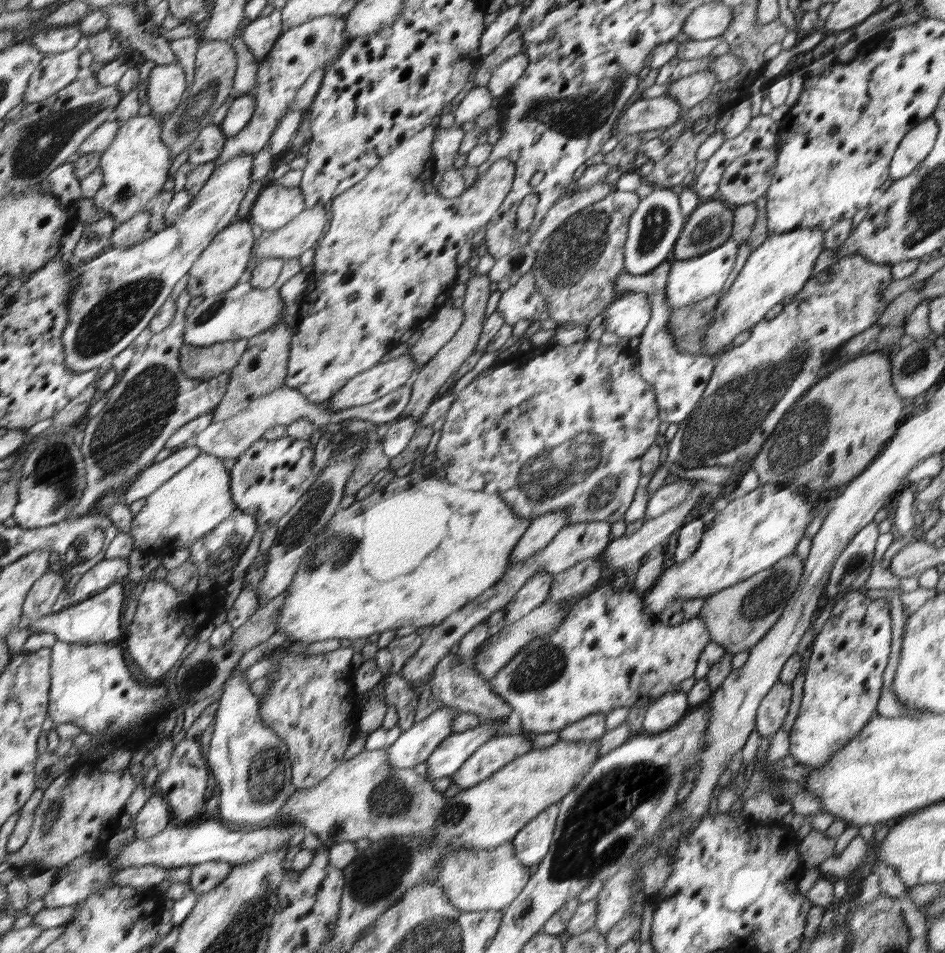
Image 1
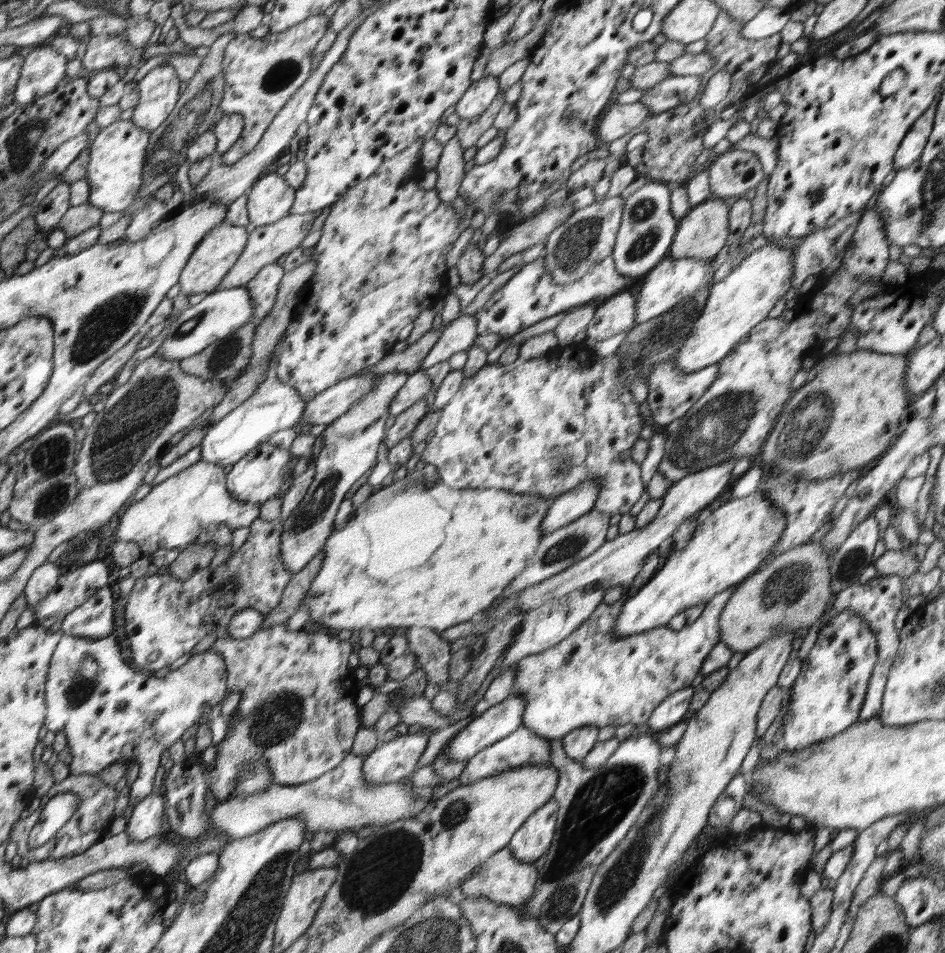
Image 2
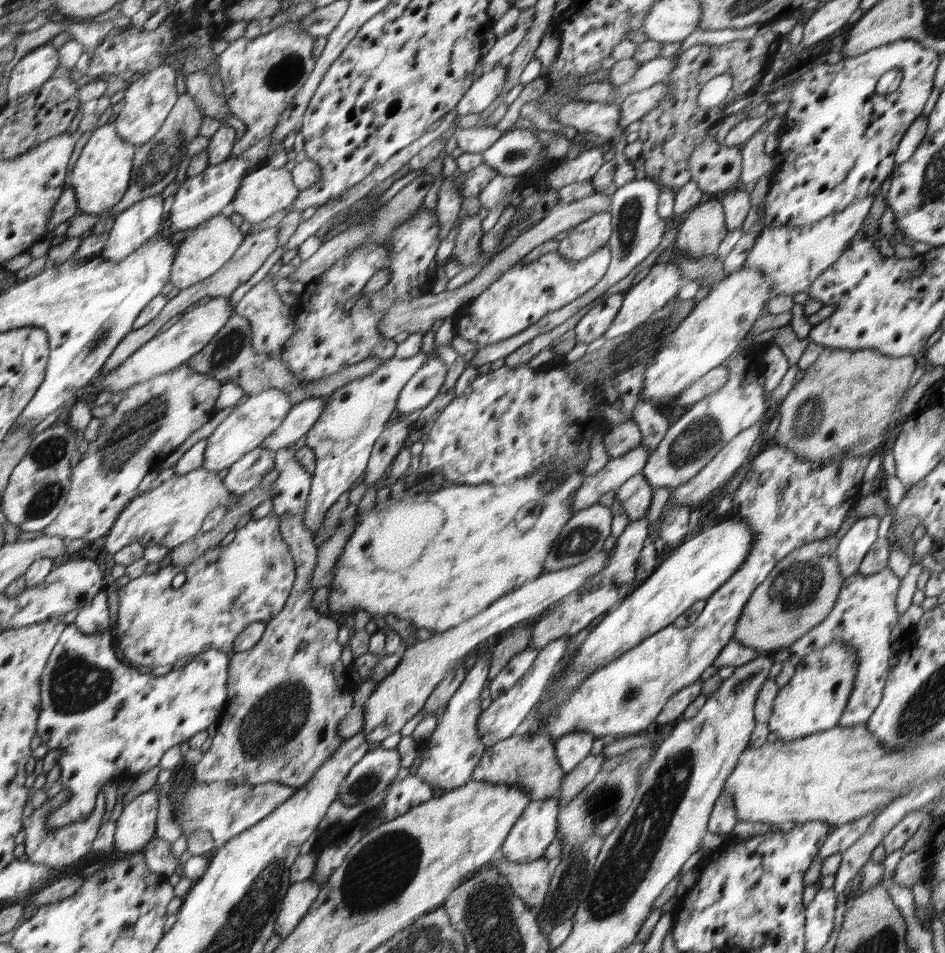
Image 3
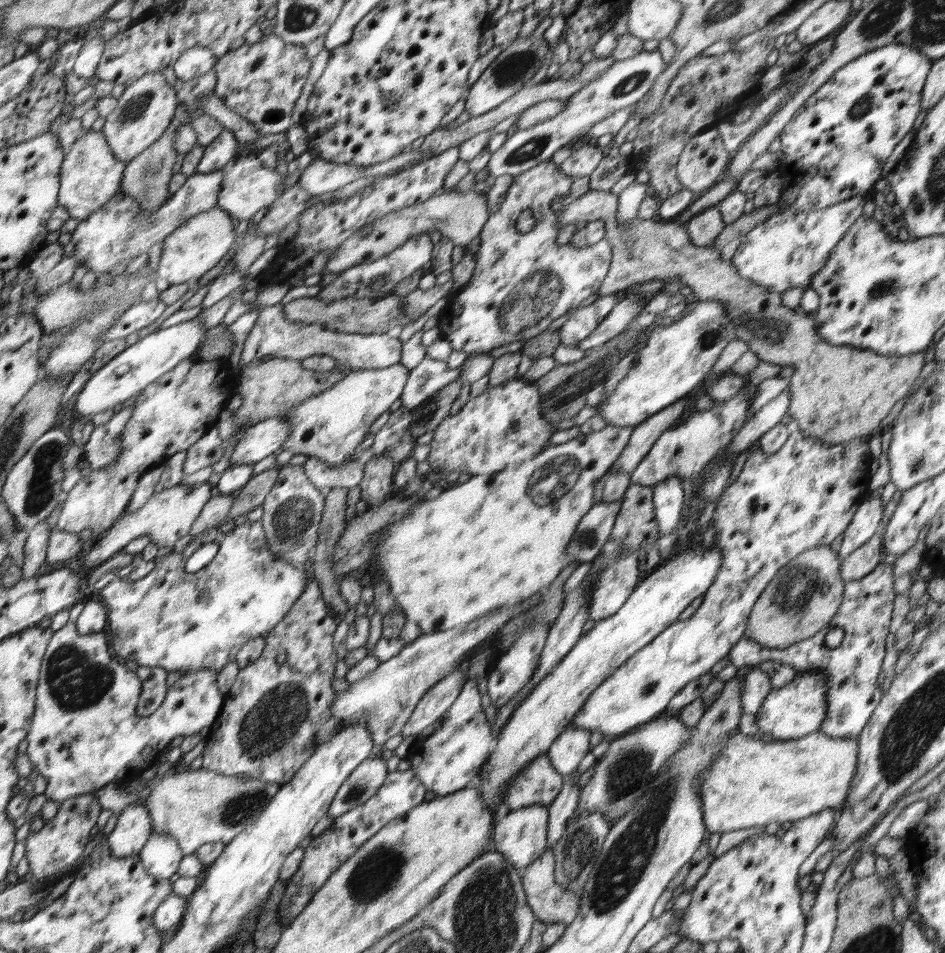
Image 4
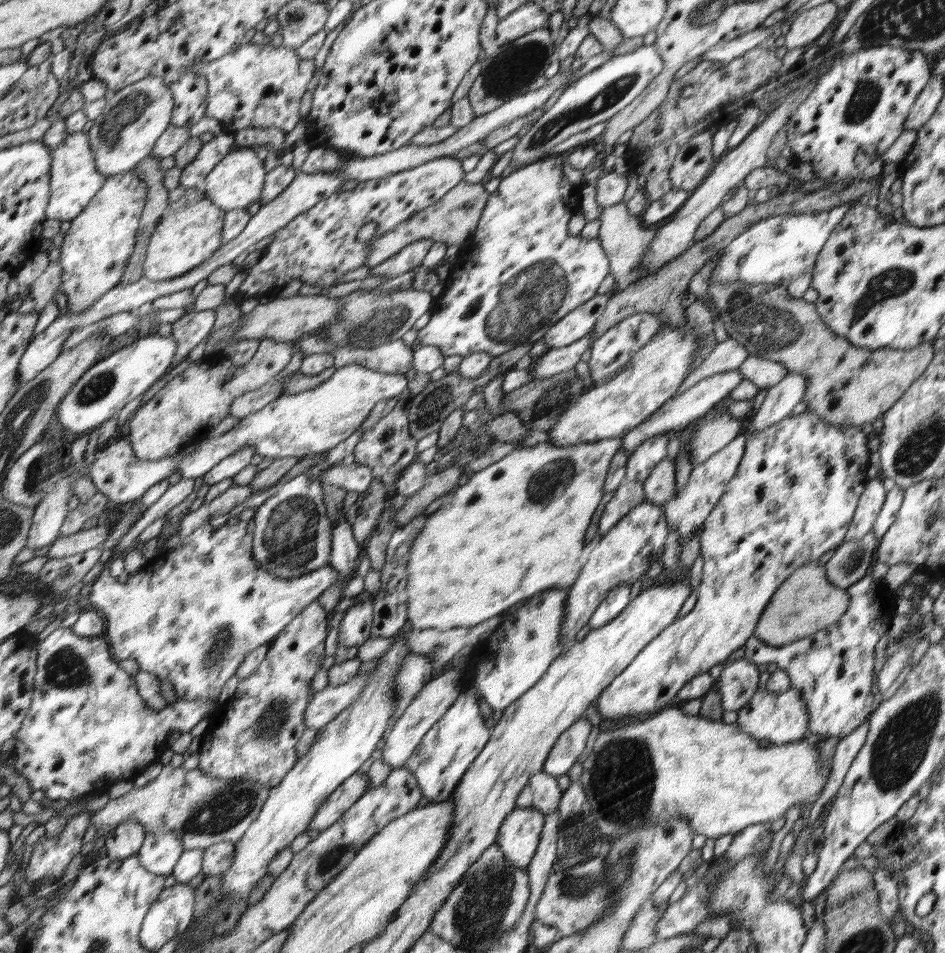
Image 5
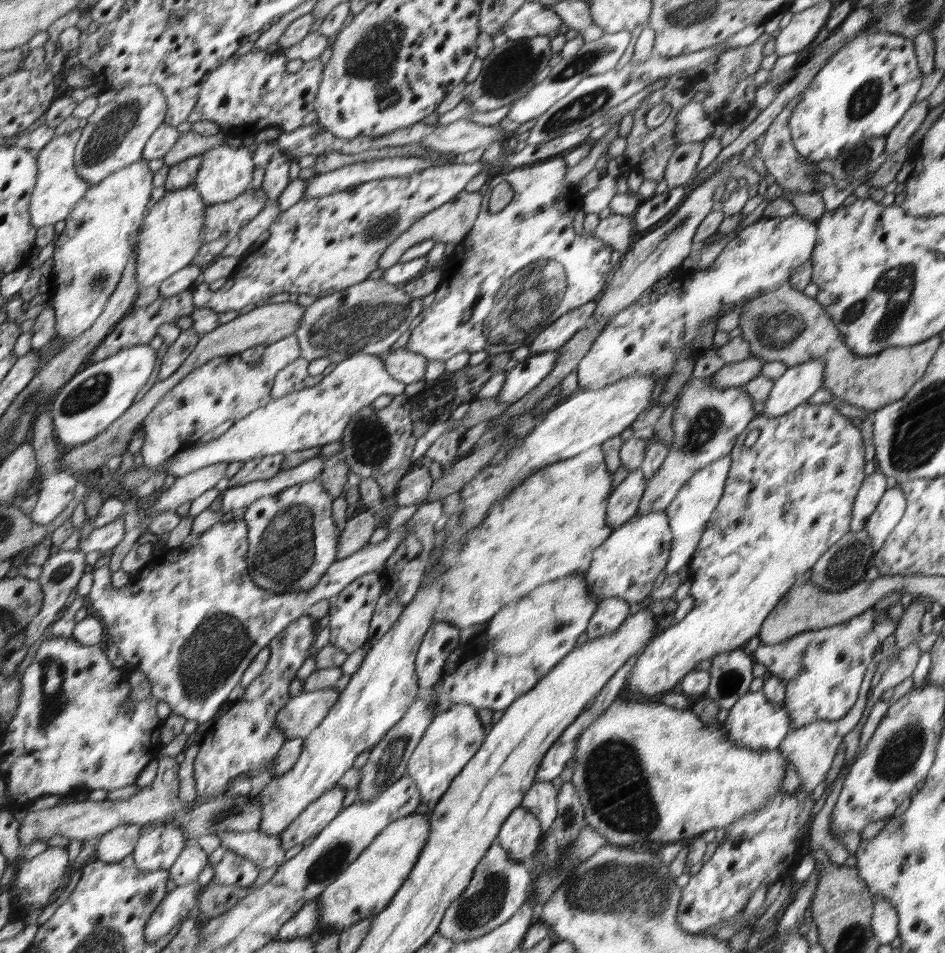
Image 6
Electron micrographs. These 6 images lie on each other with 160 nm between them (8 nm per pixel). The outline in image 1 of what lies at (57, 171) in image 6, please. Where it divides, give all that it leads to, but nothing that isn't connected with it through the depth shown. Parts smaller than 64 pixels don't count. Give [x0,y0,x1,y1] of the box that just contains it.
[93,115,174,222]

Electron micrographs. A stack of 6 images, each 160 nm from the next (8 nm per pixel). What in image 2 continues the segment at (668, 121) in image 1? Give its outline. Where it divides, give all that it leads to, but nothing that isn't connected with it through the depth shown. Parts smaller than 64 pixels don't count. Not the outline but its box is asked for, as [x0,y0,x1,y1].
[598,102,654,145]

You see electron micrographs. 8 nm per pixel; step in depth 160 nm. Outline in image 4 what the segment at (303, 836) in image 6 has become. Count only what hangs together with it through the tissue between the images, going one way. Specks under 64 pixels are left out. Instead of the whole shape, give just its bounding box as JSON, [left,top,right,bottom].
[329,754,391,819]

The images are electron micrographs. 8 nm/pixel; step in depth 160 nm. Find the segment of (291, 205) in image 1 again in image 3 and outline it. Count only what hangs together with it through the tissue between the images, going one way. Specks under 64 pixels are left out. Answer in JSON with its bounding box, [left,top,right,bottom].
[222,163,300,223]

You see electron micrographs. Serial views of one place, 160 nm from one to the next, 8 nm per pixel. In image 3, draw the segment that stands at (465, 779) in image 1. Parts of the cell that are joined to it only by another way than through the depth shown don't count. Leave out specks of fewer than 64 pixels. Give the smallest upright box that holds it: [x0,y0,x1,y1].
[472,729,565,801]

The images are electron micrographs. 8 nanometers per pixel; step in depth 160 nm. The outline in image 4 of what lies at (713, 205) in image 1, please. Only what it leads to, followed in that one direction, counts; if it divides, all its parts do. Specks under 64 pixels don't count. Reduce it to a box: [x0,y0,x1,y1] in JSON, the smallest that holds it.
[684,205,725,247]

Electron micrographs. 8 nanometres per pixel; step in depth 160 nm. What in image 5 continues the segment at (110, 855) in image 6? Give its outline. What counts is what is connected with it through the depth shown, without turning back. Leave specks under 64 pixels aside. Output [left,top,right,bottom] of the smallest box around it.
[106,820,148,860]

